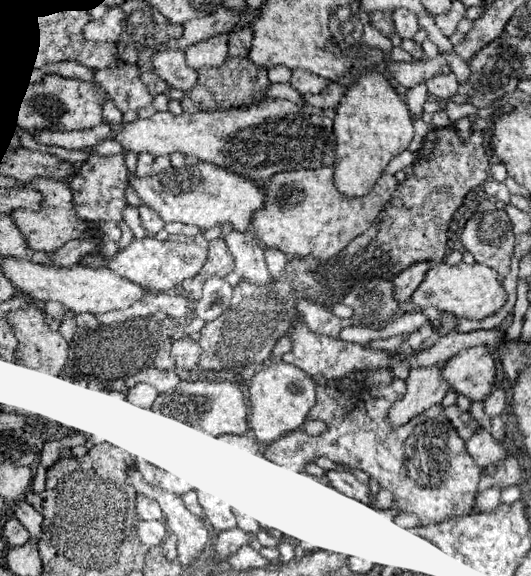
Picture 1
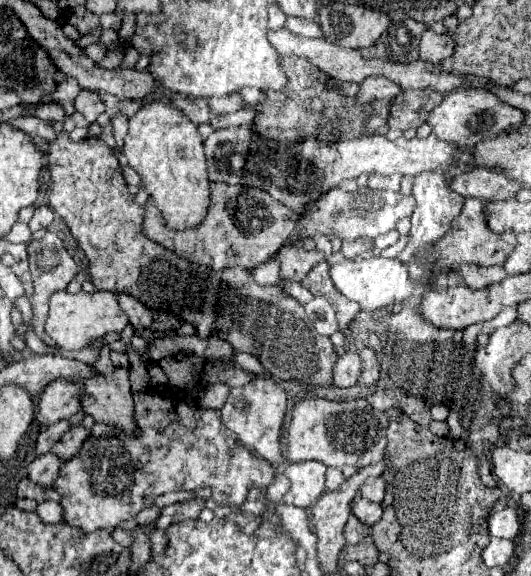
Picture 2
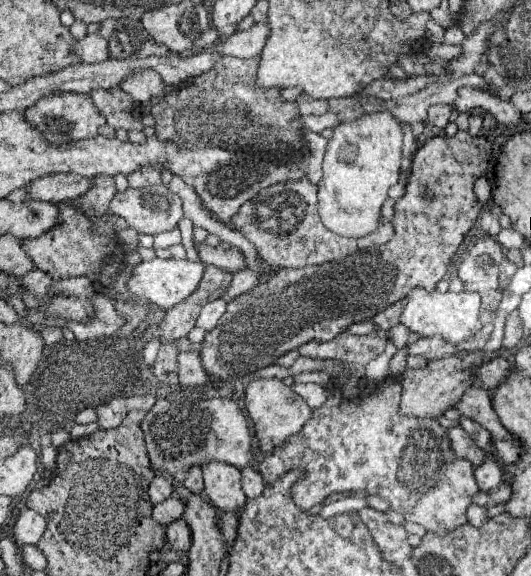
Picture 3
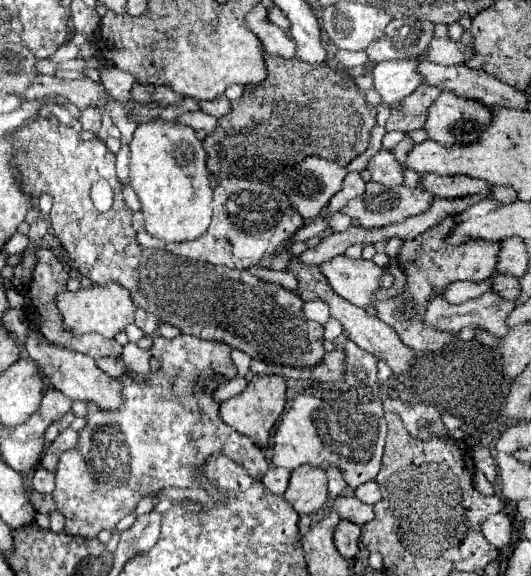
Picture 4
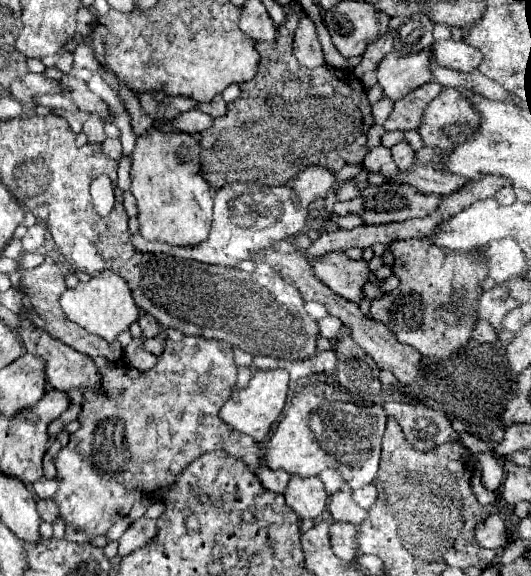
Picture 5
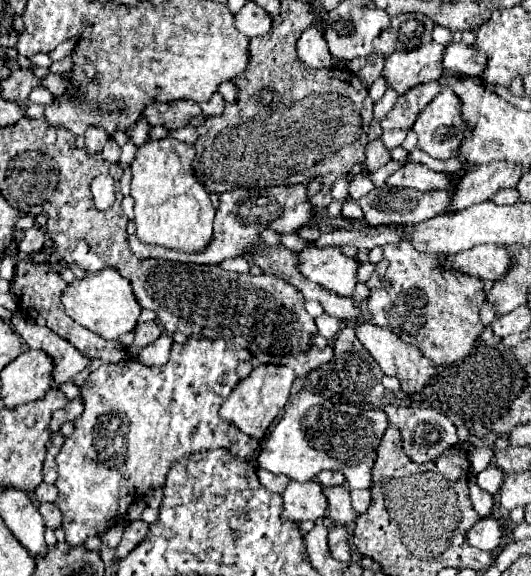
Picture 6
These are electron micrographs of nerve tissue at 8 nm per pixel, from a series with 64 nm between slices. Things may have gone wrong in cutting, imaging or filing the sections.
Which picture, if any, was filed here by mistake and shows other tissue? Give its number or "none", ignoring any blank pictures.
none

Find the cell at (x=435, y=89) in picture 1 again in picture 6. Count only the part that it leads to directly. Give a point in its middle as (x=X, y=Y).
(x=95, y=139)

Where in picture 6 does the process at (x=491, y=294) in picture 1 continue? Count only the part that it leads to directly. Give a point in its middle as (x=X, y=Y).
(x=104, y=303)

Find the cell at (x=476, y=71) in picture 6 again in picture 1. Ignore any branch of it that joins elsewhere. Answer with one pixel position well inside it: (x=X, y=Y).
(x=107, y=29)

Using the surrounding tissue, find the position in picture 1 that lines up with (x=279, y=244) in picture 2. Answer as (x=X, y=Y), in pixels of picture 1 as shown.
(x=258, y=225)

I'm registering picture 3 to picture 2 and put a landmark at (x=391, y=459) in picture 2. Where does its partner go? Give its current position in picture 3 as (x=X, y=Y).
(x=139, y=459)

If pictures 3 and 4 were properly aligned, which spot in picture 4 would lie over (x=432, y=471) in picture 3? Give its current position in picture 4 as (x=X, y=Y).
(x=98, y=471)

